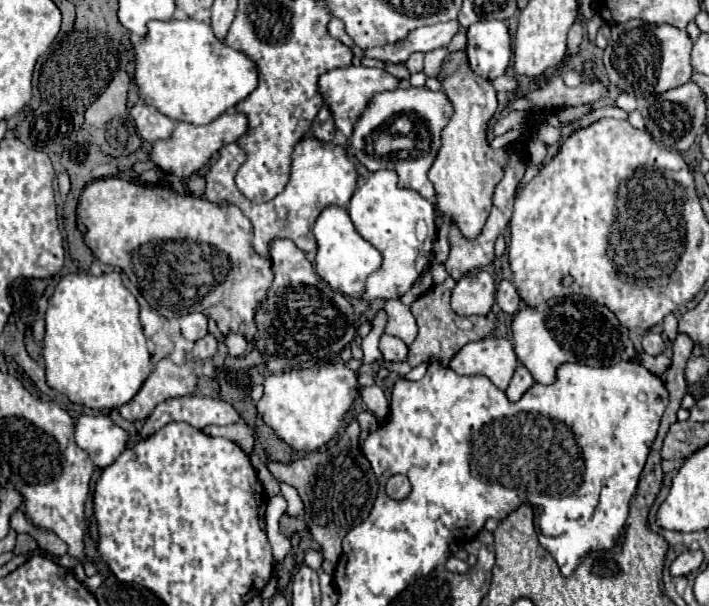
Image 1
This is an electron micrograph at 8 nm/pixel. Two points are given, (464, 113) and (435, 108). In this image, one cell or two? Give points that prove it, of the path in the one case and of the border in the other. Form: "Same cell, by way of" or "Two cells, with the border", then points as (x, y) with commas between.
Two cells, with the border (435, 189), (428, 179), (428, 173), (441, 149), (443, 130), (454, 112), (453, 103), (442, 89)

